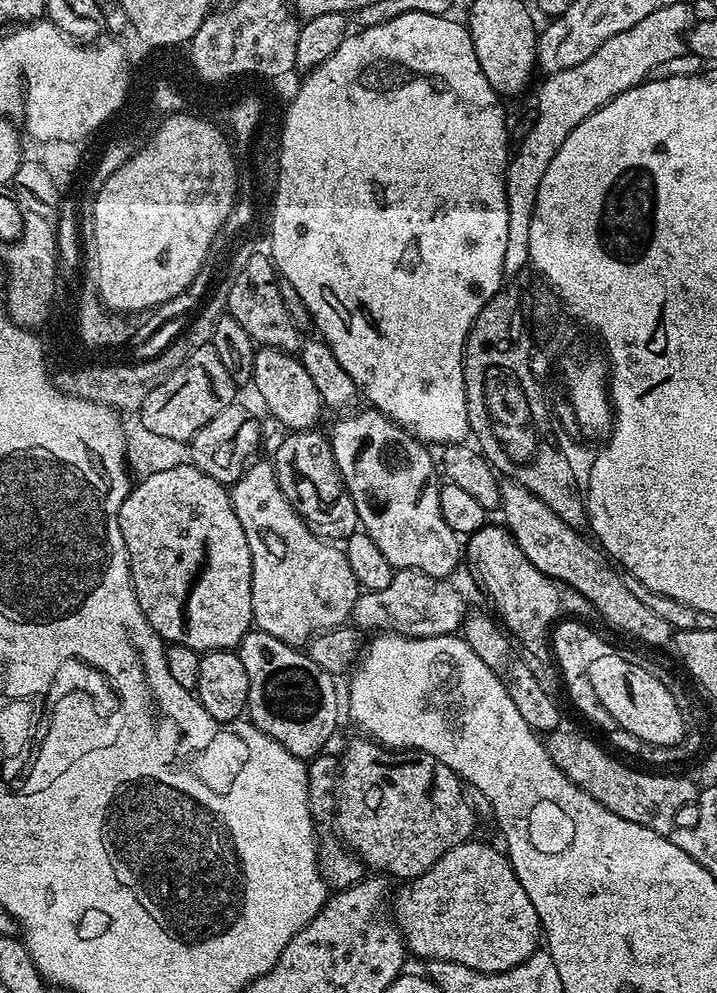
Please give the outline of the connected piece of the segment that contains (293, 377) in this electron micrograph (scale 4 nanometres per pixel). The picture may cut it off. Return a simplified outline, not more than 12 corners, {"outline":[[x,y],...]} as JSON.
{"outline":[[257,347],[251,383],[285,429],[316,428],[322,405],[306,366]]}

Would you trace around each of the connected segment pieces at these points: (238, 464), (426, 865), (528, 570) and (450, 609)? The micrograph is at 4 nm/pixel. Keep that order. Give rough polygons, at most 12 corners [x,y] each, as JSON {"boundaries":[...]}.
{"boundaries":[[[240,402],[190,441],[191,464],[231,486],[253,463],[260,424]],[[356,738],[340,756],[341,840],[411,882],[473,835],[450,766]],[[507,527],[467,537],[503,627],[533,661],[561,620],[600,615],[538,570]],[[413,568],[361,591],[355,627],[434,638],[461,631],[464,600]]]}

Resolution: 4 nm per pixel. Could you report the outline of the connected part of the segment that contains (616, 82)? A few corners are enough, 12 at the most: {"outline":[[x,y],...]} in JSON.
{"outline":[[678,2],[553,72],[504,173],[505,273],[529,267],[538,186],[570,130],[686,50]]}

